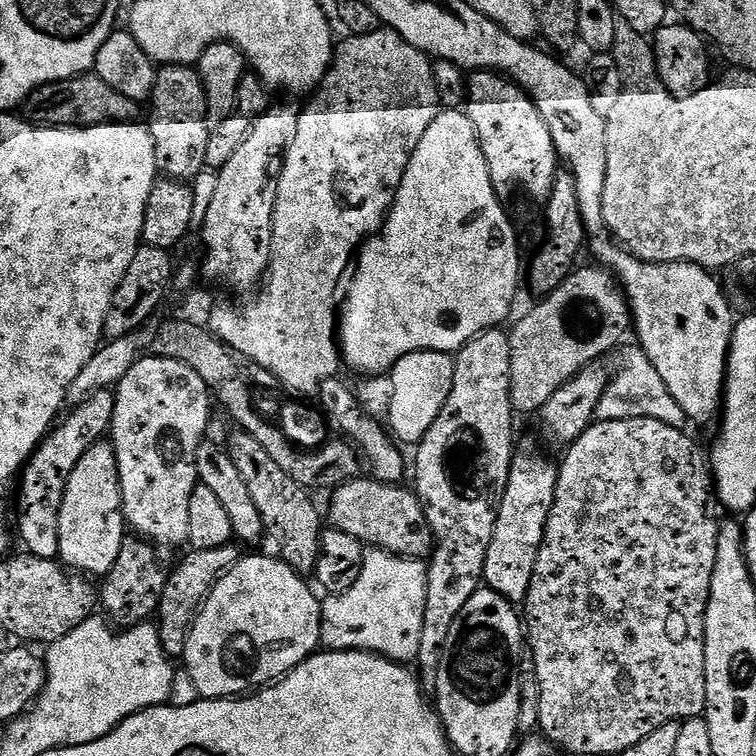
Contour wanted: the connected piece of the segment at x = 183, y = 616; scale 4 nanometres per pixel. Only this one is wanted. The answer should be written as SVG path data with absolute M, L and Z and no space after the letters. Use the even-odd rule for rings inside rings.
M235 543L223 544L218 548L197 548L189 551L189 556L176 569L168 572L168 581L164 587L158 613L161 640L165 642L187 641L188 629L196 621L197 614L204 607L222 573L229 572L242 559L242 552L239 550L241 551Z

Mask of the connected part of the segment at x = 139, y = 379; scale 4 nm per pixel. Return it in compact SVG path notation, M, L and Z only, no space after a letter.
M145 354L136 361L116 385L114 395L116 405L110 429L110 443L116 451L127 527L131 531L133 528L137 537L161 549L176 548L179 544L187 545L190 534L190 498L198 483L196 455L200 445L206 440L204 431L212 416L214 397L206 382L202 382L200 375L190 370L190 366L186 366L181 360L151 354Z

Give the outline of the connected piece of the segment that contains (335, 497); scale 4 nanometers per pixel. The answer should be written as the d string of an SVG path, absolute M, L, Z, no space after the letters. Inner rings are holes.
M357 478L331 493L332 528L342 530L372 550L427 561L432 555L432 527L424 513L424 503L411 487L385 484L375 478Z

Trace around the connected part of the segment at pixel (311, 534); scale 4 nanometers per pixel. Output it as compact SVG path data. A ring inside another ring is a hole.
M243 430L233 433L226 441L228 453L234 466L238 466L238 474L242 474L242 482L246 482L246 490L250 490L250 498L254 498L254 506L258 506L258 514L262 514L267 535L273 536L280 547L279 559L285 560L298 573L315 573L320 558L322 527L320 512L312 501L313 493L294 482L251 434Z

